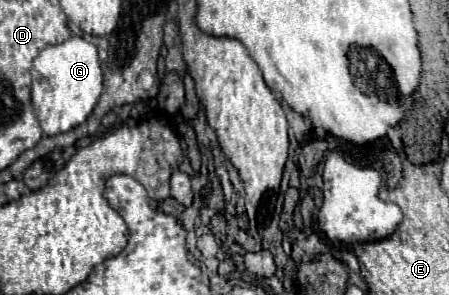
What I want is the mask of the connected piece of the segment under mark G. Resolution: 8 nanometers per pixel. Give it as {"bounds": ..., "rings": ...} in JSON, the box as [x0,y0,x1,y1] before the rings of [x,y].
{"bounds":[30,37,103,135],"rings":[[[70,37],[60,45],[40,51],[30,69],[32,75],[32,107],[46,135],[66,133],[88,119],[103,89],[103,72],[98,49],[82,37]]]}

